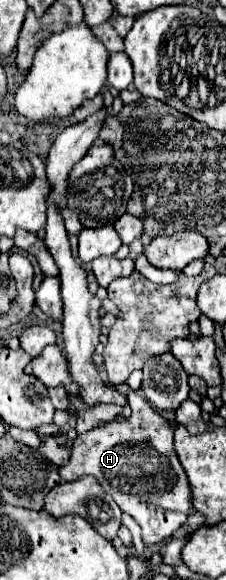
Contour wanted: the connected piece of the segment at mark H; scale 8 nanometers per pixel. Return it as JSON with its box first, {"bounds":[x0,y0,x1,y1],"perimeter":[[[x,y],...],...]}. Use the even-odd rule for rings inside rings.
{"bounds":[58,391,192,545],"perimeter":[[[132,391],[128,395],[128,399],[130,399],[132,415],[130,417],[118,415],[112,421],[108,421],[106,425],[100,425],[94,431],[78,435],[74,441],[70,461],[66,465],[62,465],[58,471],[60,471],[62,479],[80,479],[84,475],[96,477],[98,483],[104,487],[104,491],[108,491],[116,499],[118,507],[124,513],[132,515],[134,521],[142,527],[144,545],[154,545],[154,543],[160,543],[162,539],[170,537],[176,529],[180,529],[186,523],[188,513],[192,509],[190,487],[188,487],[184,469],[180,467],[176,449],[174,449],[174,431],[168,427],[166,419],[150,407],[150,403],[144,399],[144,395]]]}

